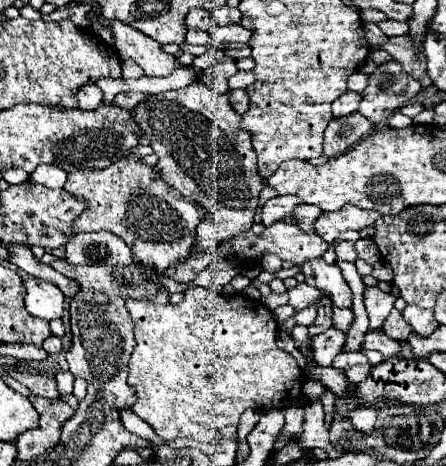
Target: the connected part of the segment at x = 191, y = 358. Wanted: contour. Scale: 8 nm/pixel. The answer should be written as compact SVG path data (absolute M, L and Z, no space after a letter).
M190 287L184 293L184 299L176 305L158 305L158 303L152 303L148 299L126 299L126 309L128 309L130 319L134 323L134 337L136 337L136 347L134 347L134 353L132 353L130 363L128 363L128 383L130 383L130 387L134 387L134 393L136 393L136 403L132 405L132 411L140 419L144 419L156 431L156 435L160 439L172 441L172 439L182 437L182 439L192 439L196 443L208 443L208 439L210 441L238 439L238 419L246 409L270 411L272 407L282 409L282 407L290 407L290 405L294 405L294 407L300 405L300 399L304 397L304 393L302 393L304 373L302 373L302 369L298 367L296 359L290 353L276 347L278 323L272 317L272 311L262 301L254 301L254 299L248 299L248 297L242 297L242 295L226 297L226 295L208 291L204 287Z

